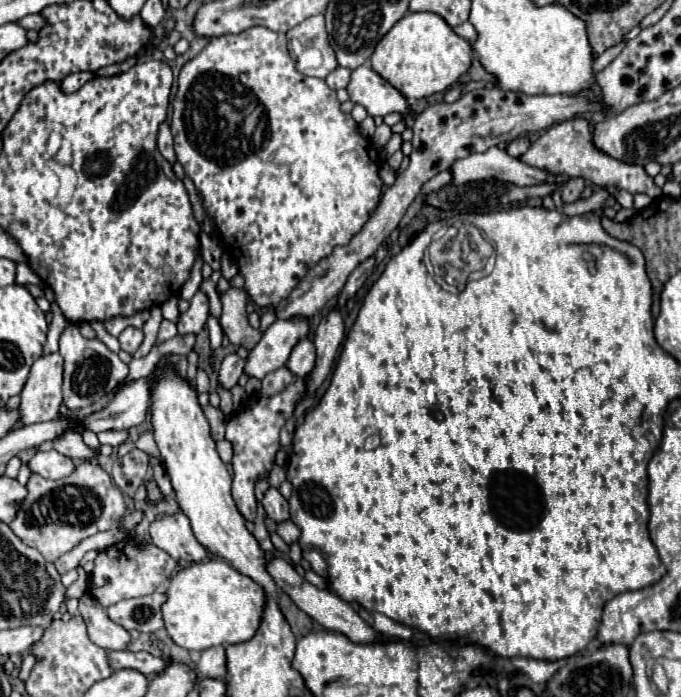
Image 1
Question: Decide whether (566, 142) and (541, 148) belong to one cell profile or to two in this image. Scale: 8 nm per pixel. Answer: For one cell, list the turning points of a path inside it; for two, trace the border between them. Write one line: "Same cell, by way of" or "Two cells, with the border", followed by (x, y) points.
Same cell, by way of (553, 148)

